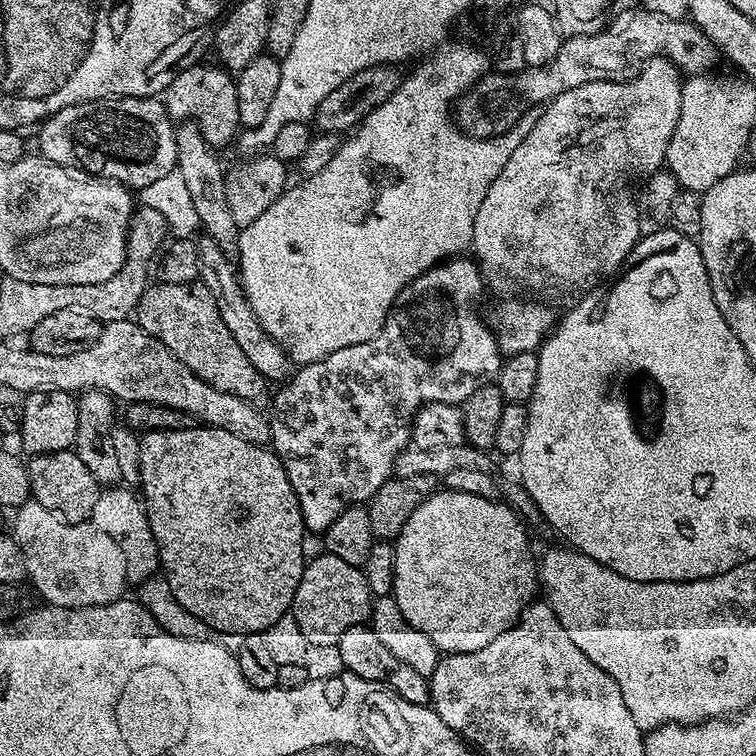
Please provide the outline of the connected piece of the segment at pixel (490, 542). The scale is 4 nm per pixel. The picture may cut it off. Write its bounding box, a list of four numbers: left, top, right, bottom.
[392,490,538,654]

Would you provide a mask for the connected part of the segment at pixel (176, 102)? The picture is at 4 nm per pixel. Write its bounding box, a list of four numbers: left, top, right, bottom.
[162,62,241,149]

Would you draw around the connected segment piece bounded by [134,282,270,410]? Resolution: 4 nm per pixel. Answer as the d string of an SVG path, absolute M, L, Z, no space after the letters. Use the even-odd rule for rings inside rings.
M163 282L149 283L137 299L134 319L146 330L178 362L182 362L195 376L202 378L210 386L222 390L226 394L234 394L234 398L242 398L250 402L250 406L264 410L270 404L270 384L264 375L242 354L242 346L234 342L234 334L222 322L222 314L218 314L218 302L214 294L205 284L165 284Z

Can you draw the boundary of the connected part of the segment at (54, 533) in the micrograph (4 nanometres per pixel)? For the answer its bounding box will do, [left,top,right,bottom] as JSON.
[10,498,128,606]

